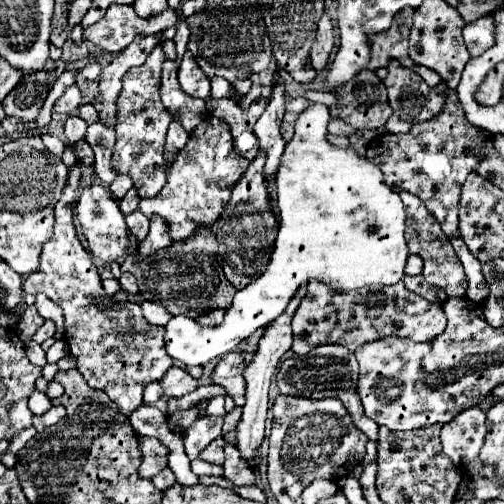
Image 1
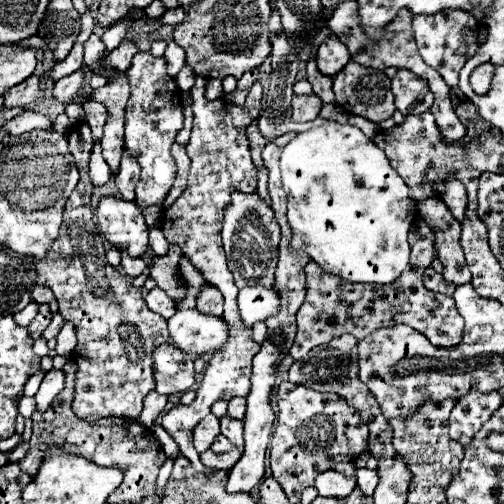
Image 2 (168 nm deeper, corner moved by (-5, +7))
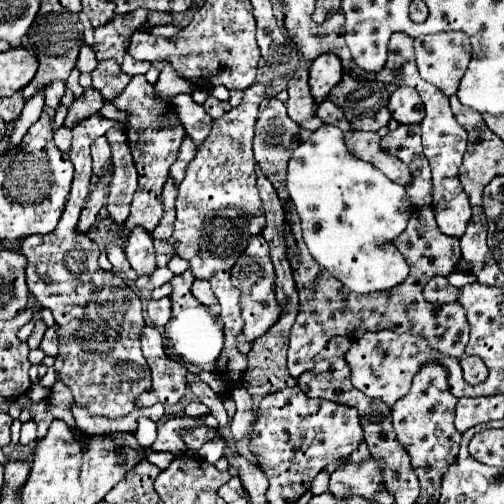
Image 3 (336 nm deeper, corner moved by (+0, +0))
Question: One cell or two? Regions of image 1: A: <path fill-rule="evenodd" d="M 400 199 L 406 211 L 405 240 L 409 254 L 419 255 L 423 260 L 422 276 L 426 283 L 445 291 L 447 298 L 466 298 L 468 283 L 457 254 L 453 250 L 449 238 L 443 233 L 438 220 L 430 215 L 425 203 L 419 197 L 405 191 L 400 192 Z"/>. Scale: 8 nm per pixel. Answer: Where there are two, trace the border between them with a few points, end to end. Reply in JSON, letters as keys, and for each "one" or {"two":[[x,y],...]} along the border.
{"A":"one"}

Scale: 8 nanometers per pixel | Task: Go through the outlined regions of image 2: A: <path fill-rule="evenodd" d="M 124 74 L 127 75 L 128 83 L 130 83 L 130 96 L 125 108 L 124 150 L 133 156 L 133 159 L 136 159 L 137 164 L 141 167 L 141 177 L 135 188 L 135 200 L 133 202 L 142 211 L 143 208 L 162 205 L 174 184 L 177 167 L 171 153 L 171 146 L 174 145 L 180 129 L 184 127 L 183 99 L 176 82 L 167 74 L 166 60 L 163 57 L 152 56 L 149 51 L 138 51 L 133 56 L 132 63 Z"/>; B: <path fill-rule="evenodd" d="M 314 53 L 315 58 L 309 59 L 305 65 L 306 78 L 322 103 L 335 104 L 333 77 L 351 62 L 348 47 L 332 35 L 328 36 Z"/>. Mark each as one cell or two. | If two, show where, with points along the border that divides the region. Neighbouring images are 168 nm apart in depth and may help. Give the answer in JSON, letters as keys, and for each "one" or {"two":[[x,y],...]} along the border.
{"A":"one","B":{"two":[[315,58],[317,69],[323,74],[332,77]]}}

